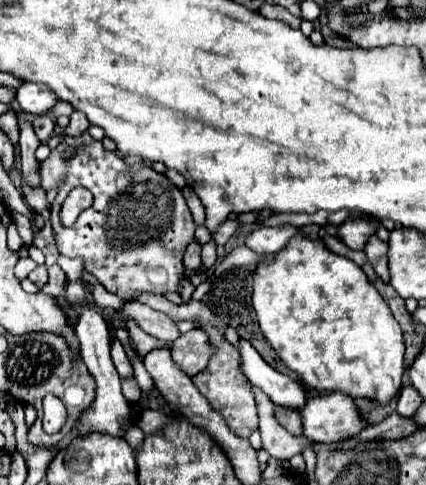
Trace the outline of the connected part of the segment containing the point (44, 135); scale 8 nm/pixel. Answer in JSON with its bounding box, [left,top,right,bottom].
[33,115,55,143]

